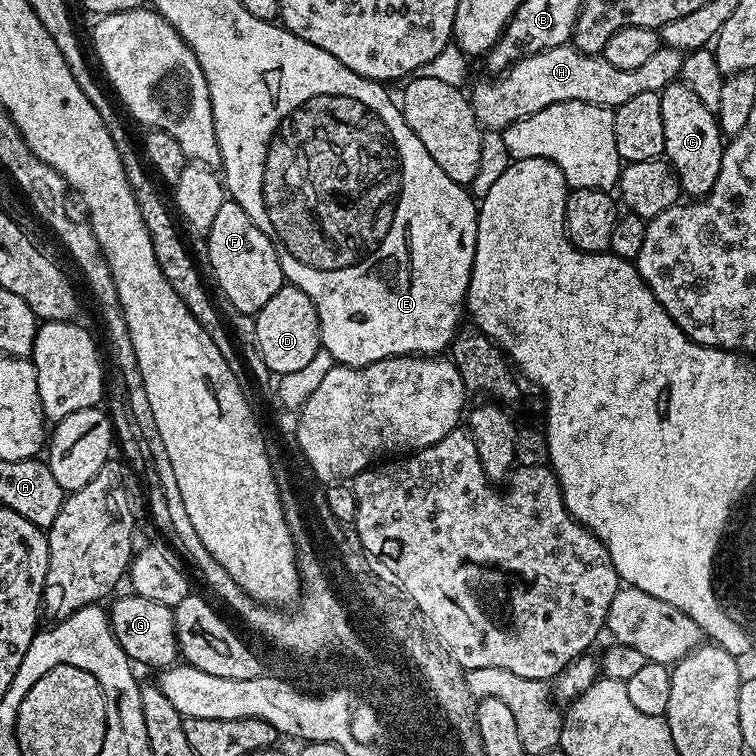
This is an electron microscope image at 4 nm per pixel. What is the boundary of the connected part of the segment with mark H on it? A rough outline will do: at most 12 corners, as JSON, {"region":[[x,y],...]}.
{"region":[[563,44],[470,91],[481,129],[558,102],[616,109],[677,83],[685,53],[638,70]]}

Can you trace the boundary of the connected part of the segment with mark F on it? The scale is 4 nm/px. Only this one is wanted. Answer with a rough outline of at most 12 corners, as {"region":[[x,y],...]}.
{"region":[[225,199],[206,233],[216,284],[255,314],[286,283],[276,247]]}

